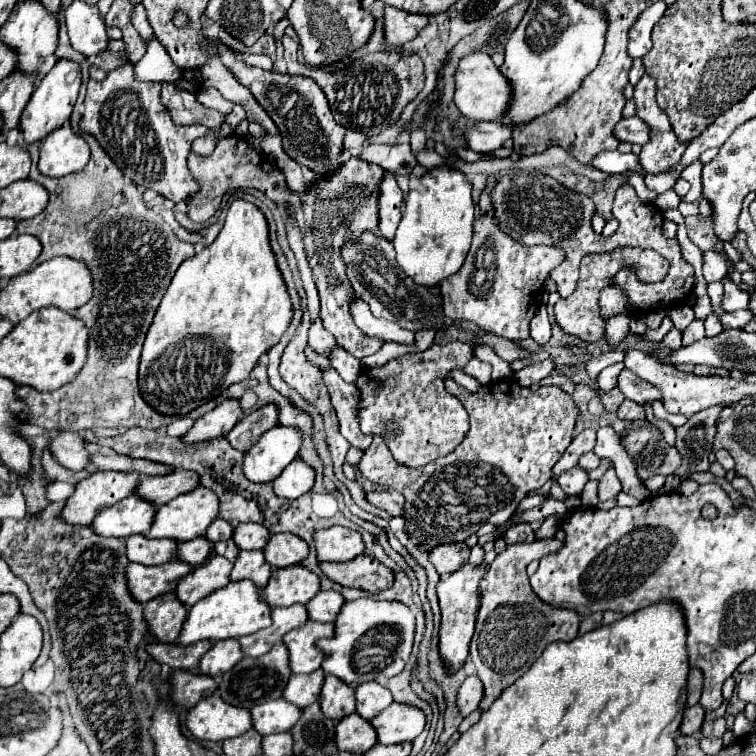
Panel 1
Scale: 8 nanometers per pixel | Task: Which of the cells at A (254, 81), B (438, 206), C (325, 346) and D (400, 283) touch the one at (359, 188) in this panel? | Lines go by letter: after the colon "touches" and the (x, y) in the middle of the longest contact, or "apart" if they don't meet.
A: touches (330, 174)
B: apart
C: touches (328, 330)
D: touches (344, 266)

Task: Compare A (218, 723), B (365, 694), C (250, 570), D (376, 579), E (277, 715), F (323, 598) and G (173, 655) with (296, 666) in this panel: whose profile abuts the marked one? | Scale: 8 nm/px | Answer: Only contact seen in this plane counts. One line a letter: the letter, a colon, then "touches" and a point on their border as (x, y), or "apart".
A: apart
B: apart
C: apart
D: apart
E: apart
F: touches (321, 621)
G: apart

